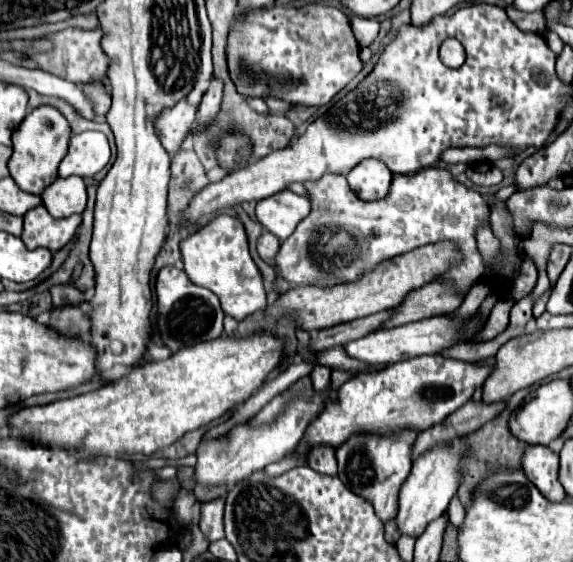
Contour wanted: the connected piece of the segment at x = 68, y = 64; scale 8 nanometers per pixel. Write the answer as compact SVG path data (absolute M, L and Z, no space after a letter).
M66 28L62 32L56 32L56 34L50 34L48 36L52 42L54 42L54 50L50 52L40 52L36 54L32 60L38 64L40 70L46 70L46 72L52 72L68 82L74 82L74 84L86 84L86 82L92 82L92 80L104 80L106 78L106 70L108 70L108 58L100 46L100 38L102 38L102 32L100 28L96 30L80 30L80 28Z

